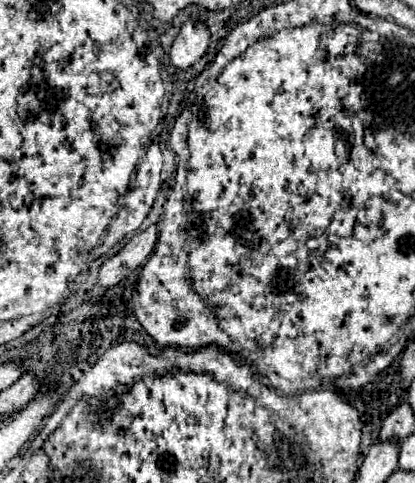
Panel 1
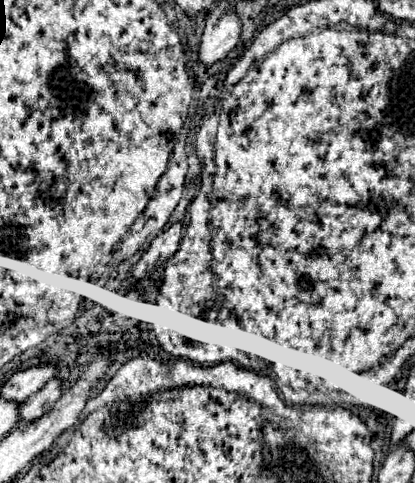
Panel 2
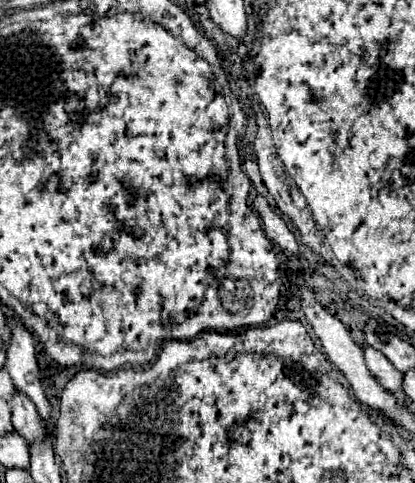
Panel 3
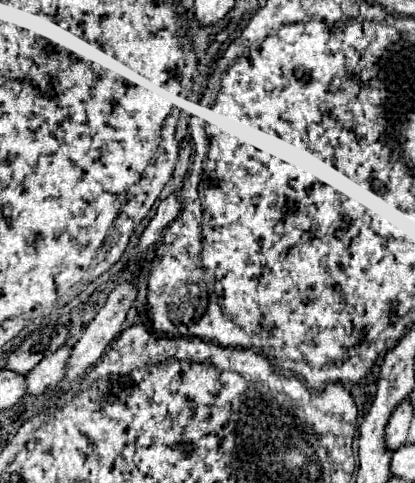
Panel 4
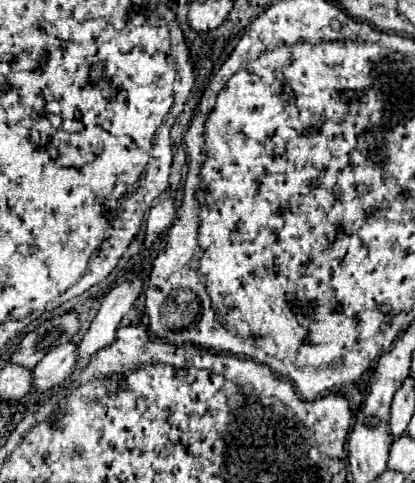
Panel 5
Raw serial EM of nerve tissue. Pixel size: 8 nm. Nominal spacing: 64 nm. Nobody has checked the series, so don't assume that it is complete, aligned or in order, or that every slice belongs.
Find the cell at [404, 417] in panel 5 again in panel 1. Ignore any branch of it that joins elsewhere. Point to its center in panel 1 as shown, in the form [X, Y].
[383, 460]

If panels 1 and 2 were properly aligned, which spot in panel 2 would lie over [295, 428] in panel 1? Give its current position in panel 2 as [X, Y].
[306, 444]

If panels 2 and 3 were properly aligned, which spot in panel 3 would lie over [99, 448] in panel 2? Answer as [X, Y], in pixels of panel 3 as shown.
[333, 418]

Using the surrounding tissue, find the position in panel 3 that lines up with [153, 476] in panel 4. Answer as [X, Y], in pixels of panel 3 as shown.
[260, 461]

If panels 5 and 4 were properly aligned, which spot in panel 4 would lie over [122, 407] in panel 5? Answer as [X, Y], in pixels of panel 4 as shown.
[127, 406]

